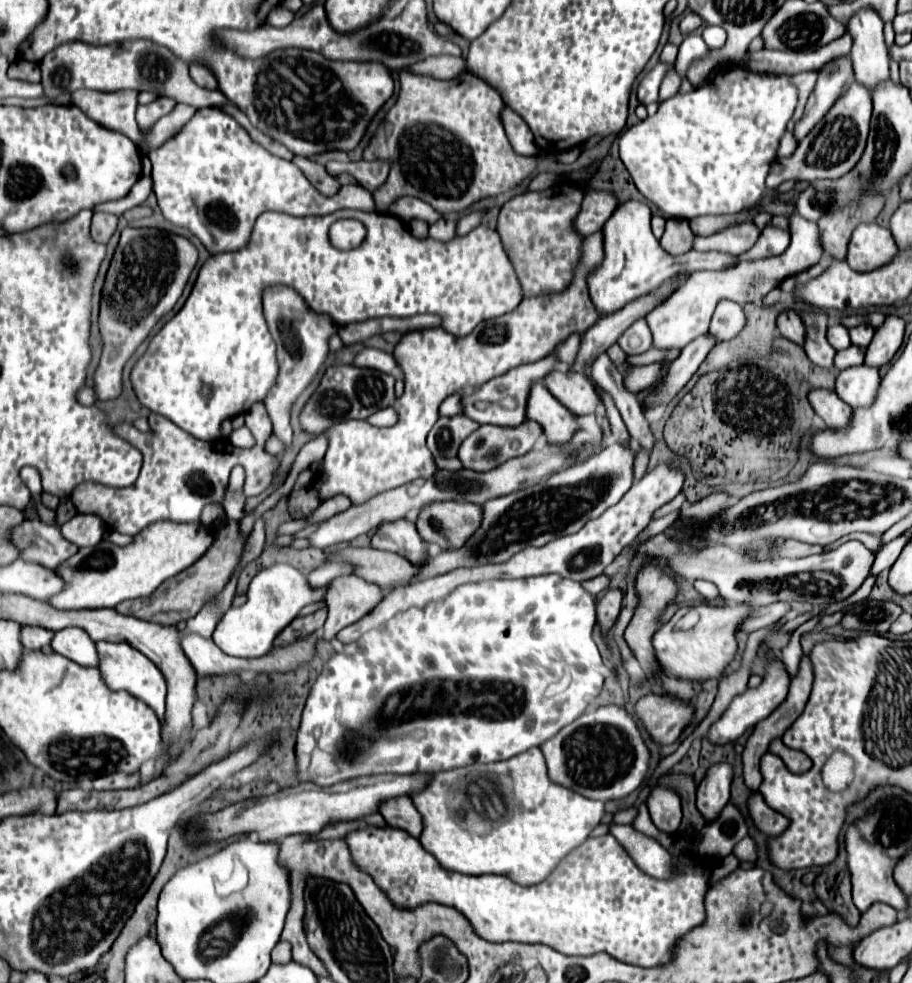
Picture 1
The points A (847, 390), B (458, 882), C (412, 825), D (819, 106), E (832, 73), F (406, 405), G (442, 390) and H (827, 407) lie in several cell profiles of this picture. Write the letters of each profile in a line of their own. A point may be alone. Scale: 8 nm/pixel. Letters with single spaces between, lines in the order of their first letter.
A
B
C
D E
F G
H

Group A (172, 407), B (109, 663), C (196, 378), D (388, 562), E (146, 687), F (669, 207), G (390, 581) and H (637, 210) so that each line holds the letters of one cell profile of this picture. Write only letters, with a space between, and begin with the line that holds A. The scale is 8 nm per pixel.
A C
B E
D G
F
H

